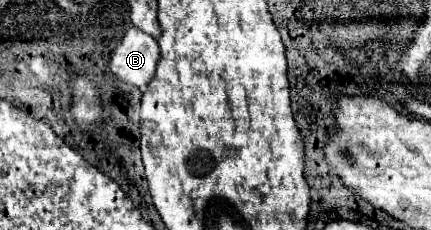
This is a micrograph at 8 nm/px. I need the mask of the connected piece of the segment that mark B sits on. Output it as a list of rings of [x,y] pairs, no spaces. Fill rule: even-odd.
[[[130,27],[124,39],[116,45],[110,55],[110,71],[124,83],[146,89],[148,81],[156,73],[156,63],[160,61],[160,47],[154,37]]]

